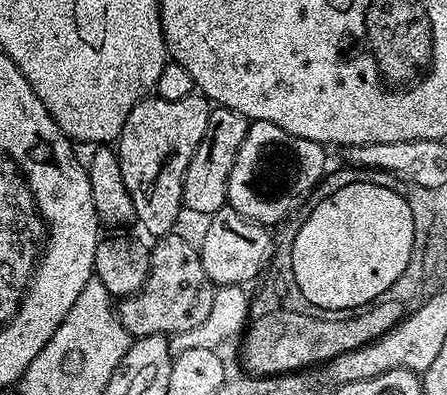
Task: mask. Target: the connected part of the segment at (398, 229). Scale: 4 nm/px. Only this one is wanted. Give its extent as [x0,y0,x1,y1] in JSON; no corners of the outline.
[291,182,415,310]

